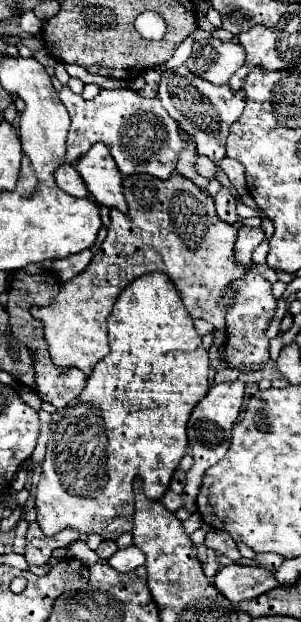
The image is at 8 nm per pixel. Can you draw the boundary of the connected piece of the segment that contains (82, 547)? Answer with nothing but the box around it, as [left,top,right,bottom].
[66,541,100,567]

